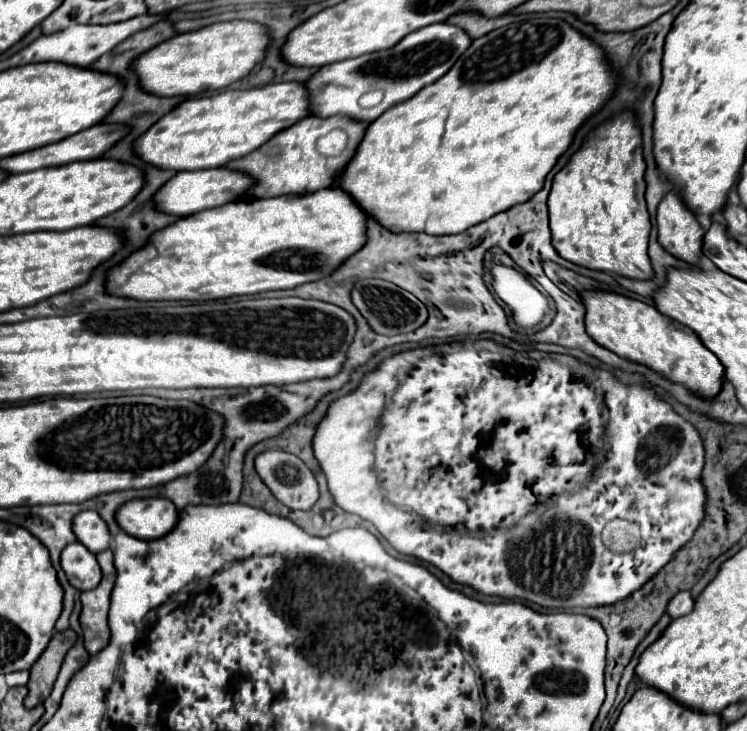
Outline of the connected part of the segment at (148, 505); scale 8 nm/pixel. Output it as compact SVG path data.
M148 497L126 501L116 511L118 527L138 539L158 539L172 531L178 511L166 497Z

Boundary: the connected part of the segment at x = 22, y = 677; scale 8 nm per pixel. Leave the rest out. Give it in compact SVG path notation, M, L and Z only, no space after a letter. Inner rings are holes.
M16 671L16 673L8 673L6 675L6 683L8 687L18 687L18 685L26 685L28 683L28 671Z

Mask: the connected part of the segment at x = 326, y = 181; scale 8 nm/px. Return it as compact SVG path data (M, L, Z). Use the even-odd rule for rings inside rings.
M304 117L304 121L292 125L292 129L284 129L284 133L276 133L276 137L272 137L272 141L268 141L268 145L262 145L260 149L256 149L256 153L248 153L248 157L230 161L230 165L226 165L226 169L236 169L246 173L248 177L254 179L254 183L250 185L250 189L244 193L246 199L268 199L268 197L276 197L276 195L304 195L304 193L312 193L318 189L326 189L332 185L334 175L340 173L346 163L352 159L358 143L364 137L368 123L358 123L352 121L350 117L328 117L328 119L318 119L318 117ZM332 129L342 129L348 135L348 145L346 149L336 155L336 157L324 157L318 153L316 149L316 141L330 133ZM278 145L282 147L282 155L276 161L270 161L266 157L266 151Z

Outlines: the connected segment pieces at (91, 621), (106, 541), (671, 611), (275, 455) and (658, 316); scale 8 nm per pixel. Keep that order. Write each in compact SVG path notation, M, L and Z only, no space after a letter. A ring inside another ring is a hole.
M98 557L98 563L102 569L100 585L92 591L84 591L80 597L82 601L80 623L84 629L84 647L88 649L90 655L102 651L110 641L108 609L110 609L110 593L116 577L112 557Z
M80 511L72 521L72 531L76 539L92 553L100 553L110 547L112 537L96 511Z
M680 591L680 593L668 603L666 613L668 613L672 619L678 619L678 617L688 615L692 609L694 609L694 599L692 599L690 591Z
M264 451L256 455L254 467L278 501L290 509L308 511L318 501L318 483L296 455L286 451Z
M590 289L582 291L580 299L586 307L586 331L602 347L614 351L620 357L644 363L702 397L714 397L720 391L724 377L722 363L686 325L664 317L660 311L656 311L656 307L644 301L612 291Z

